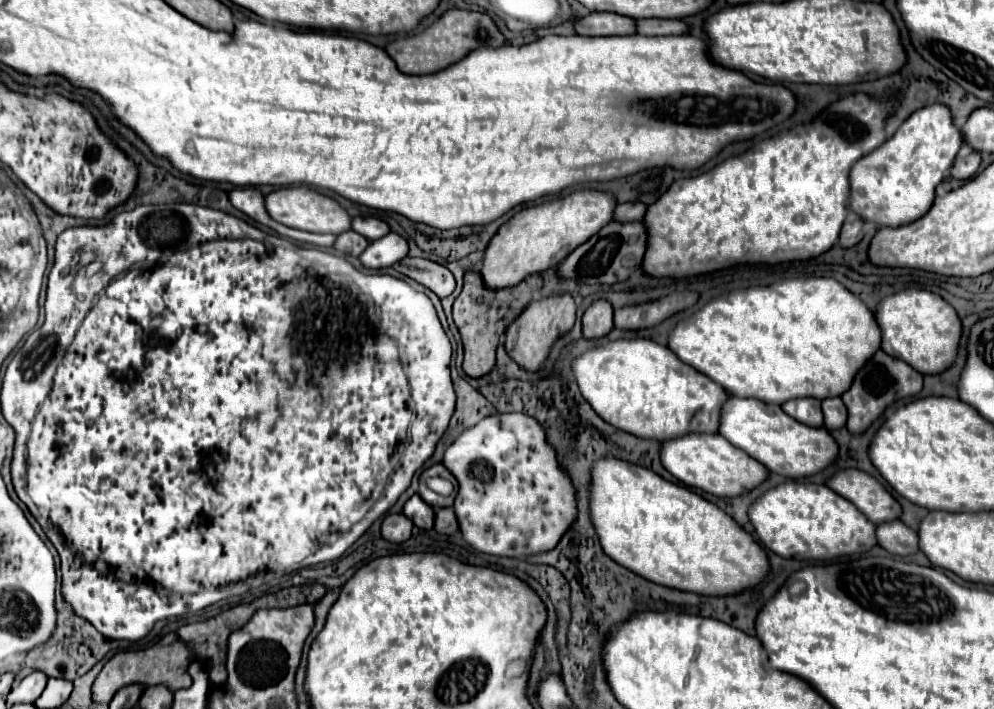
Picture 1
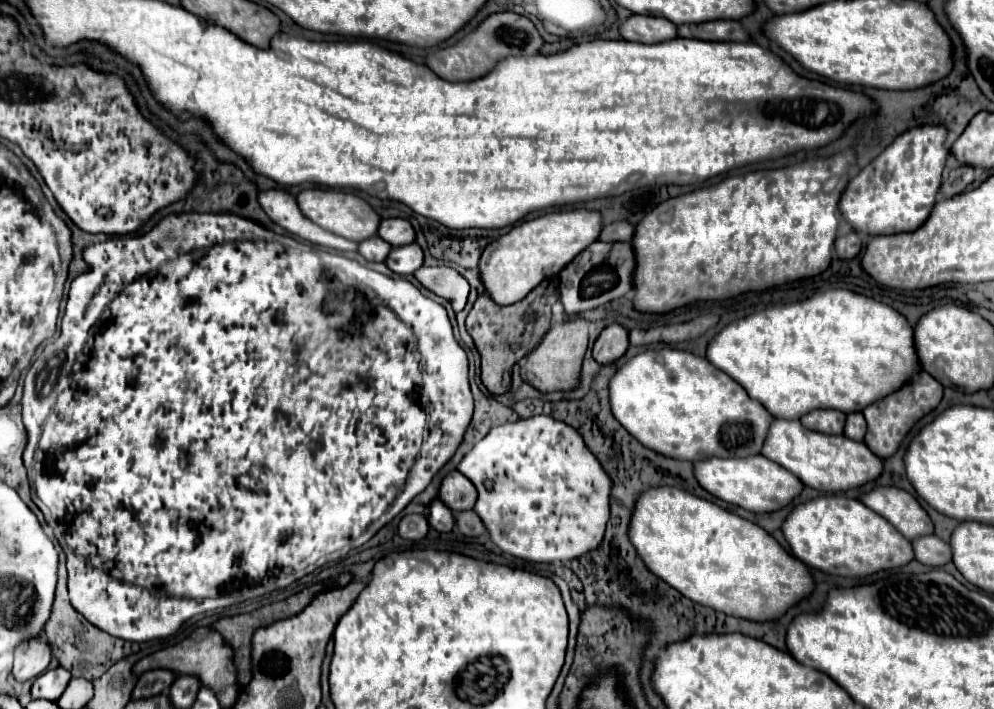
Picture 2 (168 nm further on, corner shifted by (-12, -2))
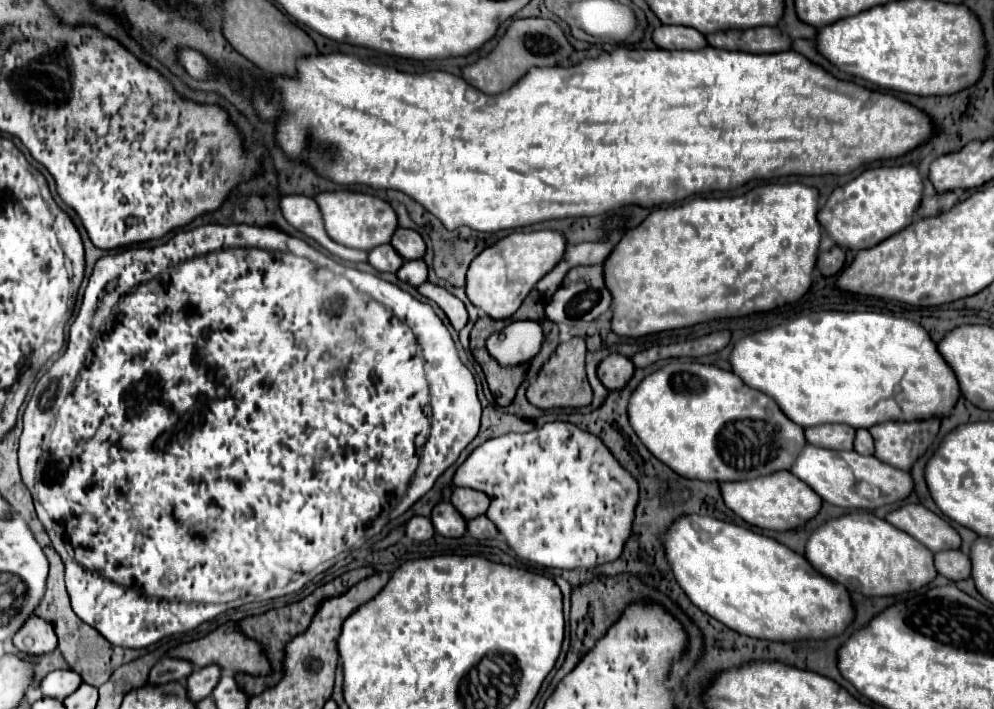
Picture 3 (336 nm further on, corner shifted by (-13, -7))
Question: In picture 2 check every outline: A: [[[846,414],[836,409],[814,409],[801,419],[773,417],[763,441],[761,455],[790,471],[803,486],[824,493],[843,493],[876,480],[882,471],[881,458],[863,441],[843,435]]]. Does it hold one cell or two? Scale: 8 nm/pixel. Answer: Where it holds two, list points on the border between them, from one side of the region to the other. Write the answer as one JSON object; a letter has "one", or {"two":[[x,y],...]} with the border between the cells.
{"A":{"two":[[798,420],[807,428],[817,432],[842,434]]}}

